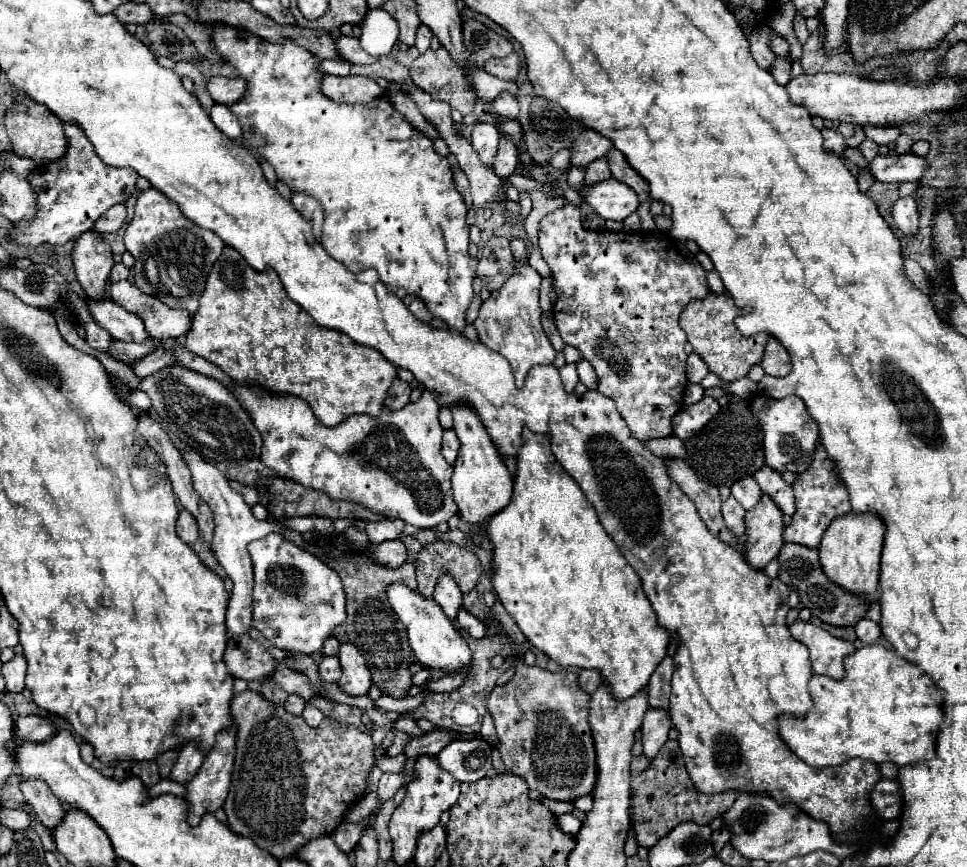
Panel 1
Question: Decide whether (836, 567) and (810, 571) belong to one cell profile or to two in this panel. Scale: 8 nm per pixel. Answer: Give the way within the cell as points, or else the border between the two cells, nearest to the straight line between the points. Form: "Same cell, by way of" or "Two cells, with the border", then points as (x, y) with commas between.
Two cells, with the border (818, 549), (822, 571), (832, 583), (841, 587), (844, 591), (854, 594), (856, 597), (864, 598), (866, 601), (871, 601), (871, 598), (878, 593)

